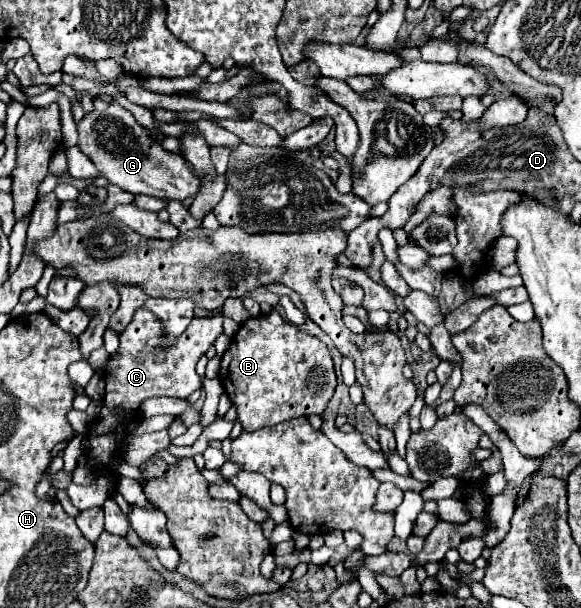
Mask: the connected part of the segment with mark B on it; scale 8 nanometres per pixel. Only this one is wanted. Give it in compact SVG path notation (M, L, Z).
M277 310L267 318L257 316L241 324L221 358L219 380L229 400L237 406L237 420L245 432L277 426L299 416L321 414L337 384L333 360L325 344L283 320Z

